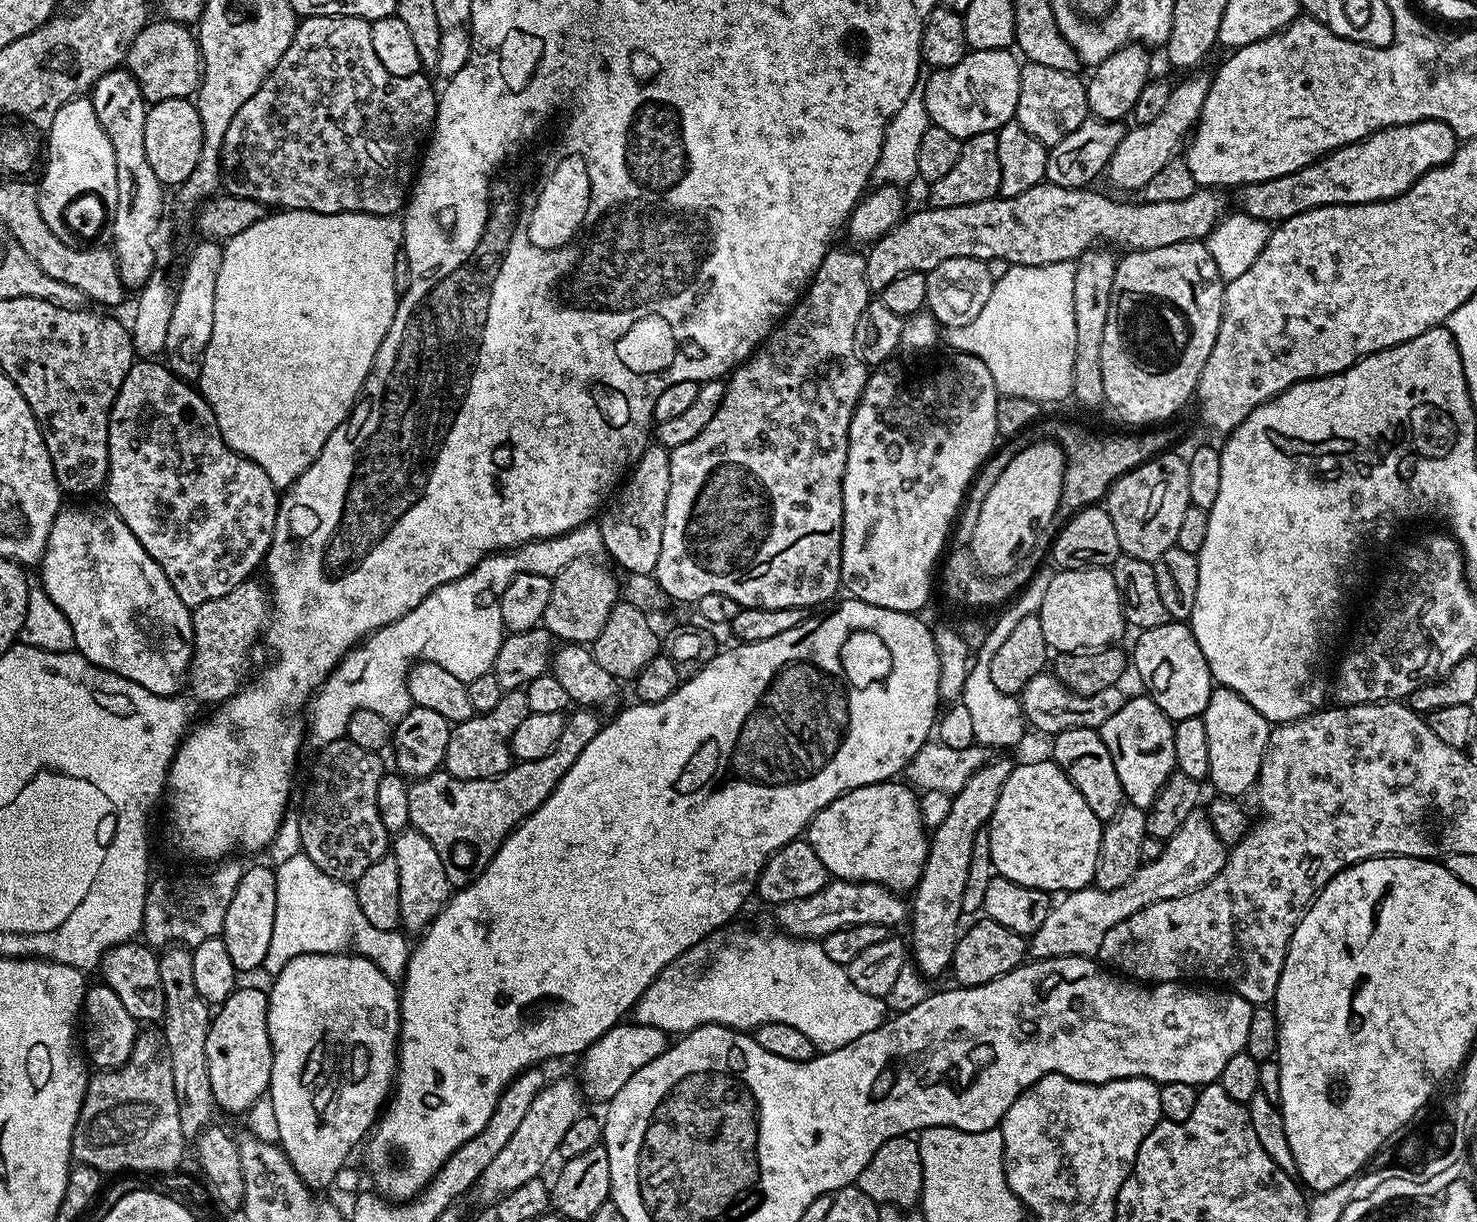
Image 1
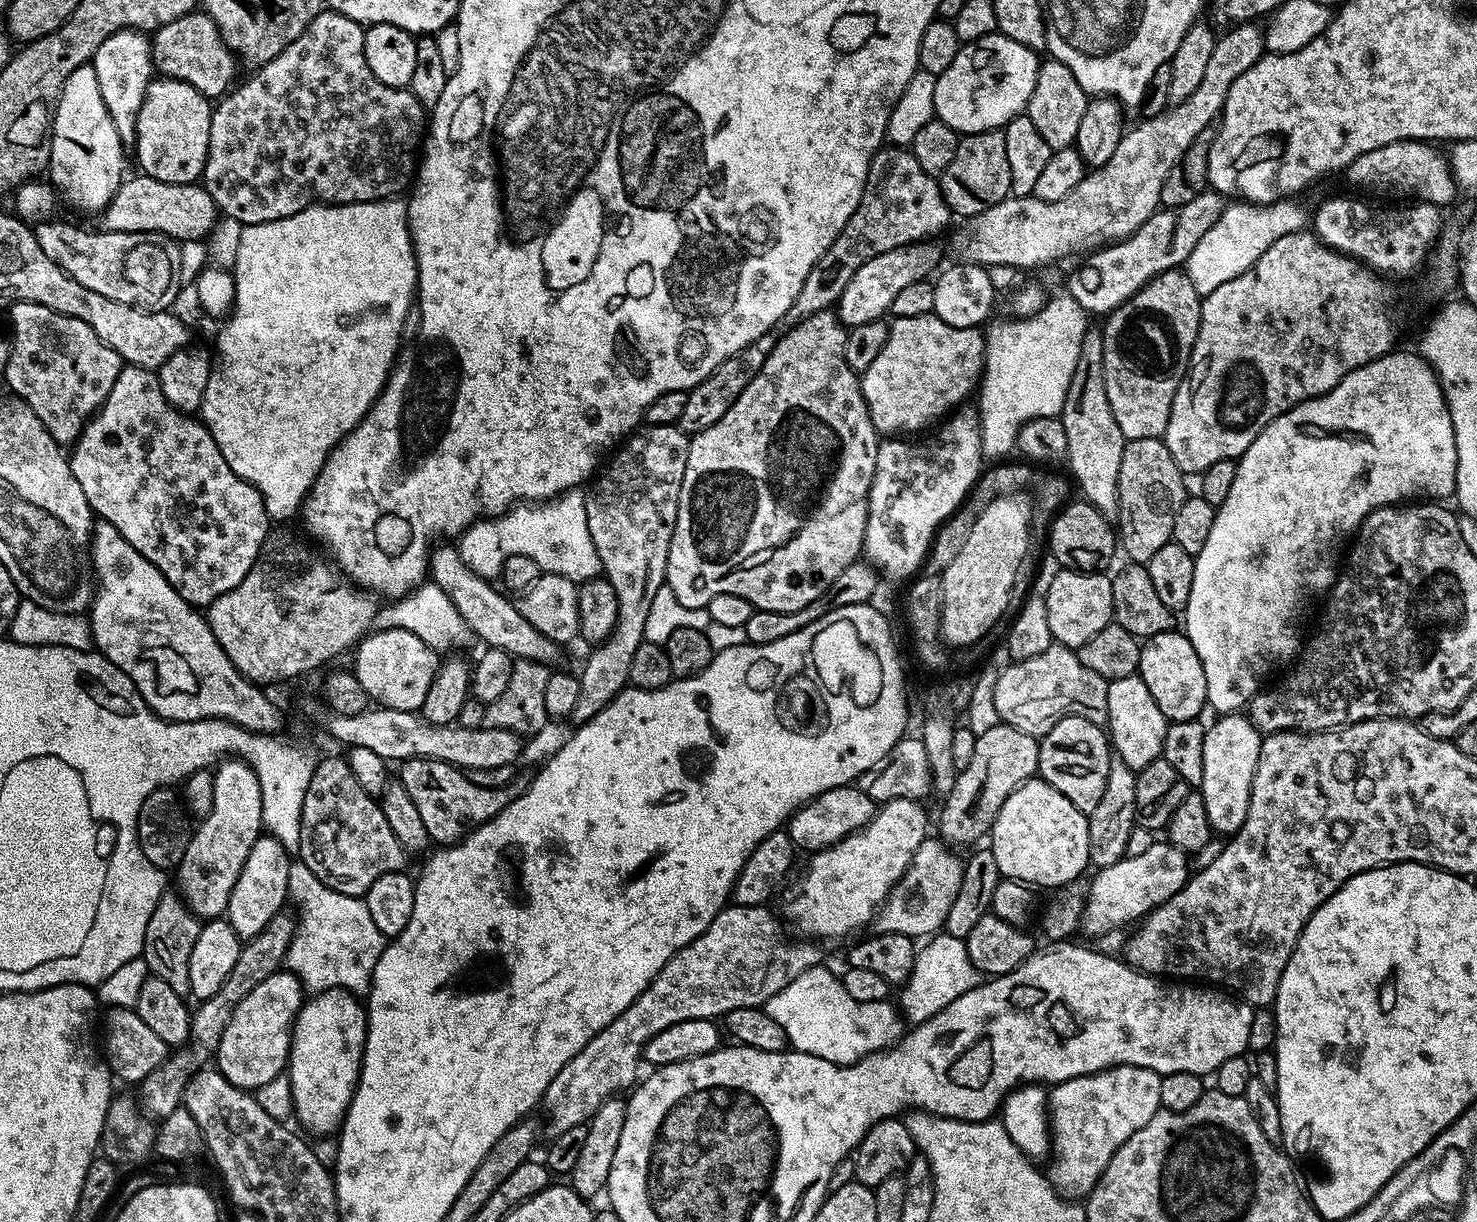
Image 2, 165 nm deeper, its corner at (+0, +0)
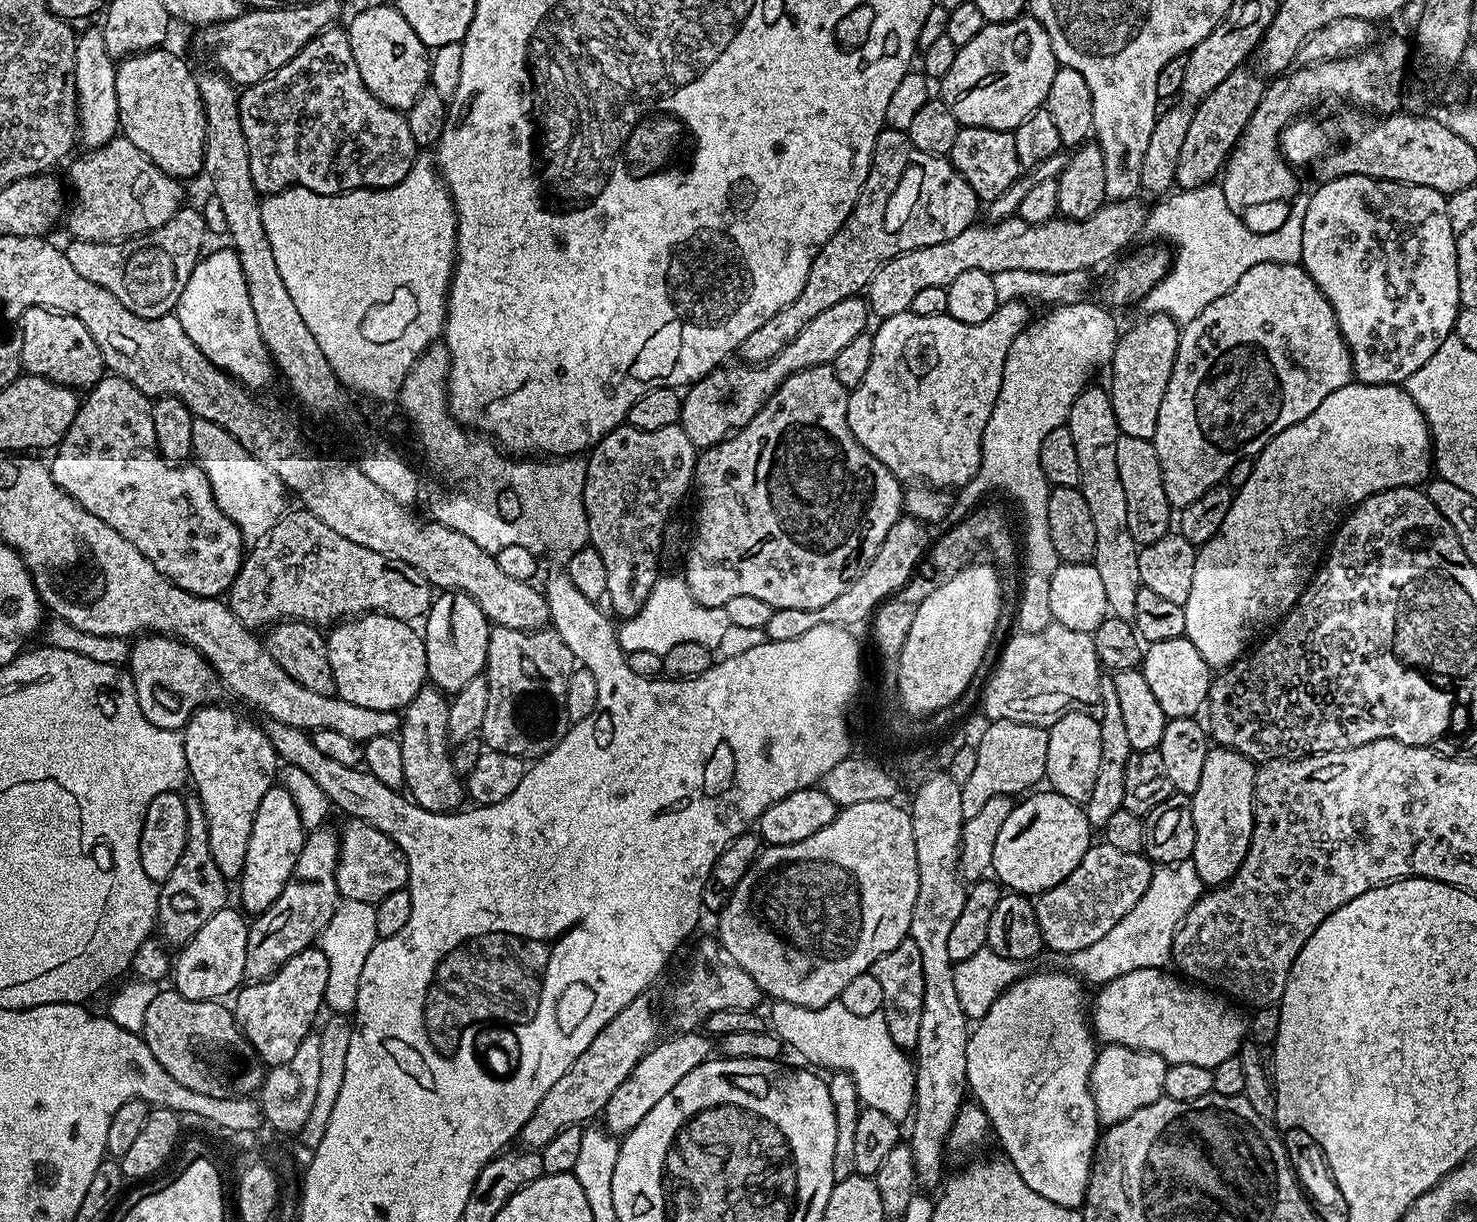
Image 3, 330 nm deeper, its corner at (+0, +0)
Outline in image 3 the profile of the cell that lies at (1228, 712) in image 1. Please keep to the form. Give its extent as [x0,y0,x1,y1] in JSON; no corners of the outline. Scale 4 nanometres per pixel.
[1191,747,1257,886]

